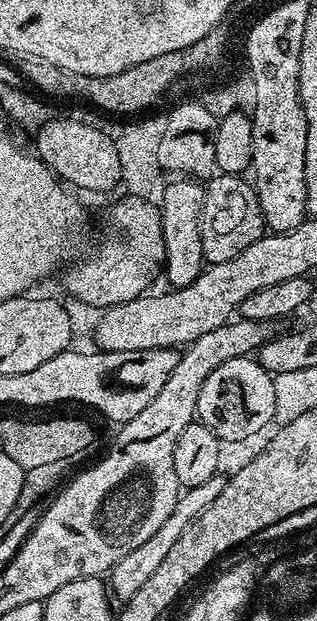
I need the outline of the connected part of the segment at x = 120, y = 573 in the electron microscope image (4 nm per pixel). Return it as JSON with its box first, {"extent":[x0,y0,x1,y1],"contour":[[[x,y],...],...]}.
{"extent":[109,475,224,602],"contour":[[[217,475],[205,483],[200,483],[198,487],[183,489],[173,507],[173,512],[165,518],[165,523],[161,523],[160,529],[151,538],[145,539],[145,543],[141,543],[141,547],[129,551],[129,555],[125,555],[125,559],[121,559],[111,569],[109,589],[114,596],[115,593],[119,596],[120,602],[133,599],[133,595],[137,595],[137,590],[148,581],[149,575],[153,575],[153,571],[157,571],[157,566],[164,561],[165,555],[169,555],[169,551],[176,545],[177,539],[181,539],[181,535],[185,535],[185,527],[189,527],[189,523],[193,523],[193,519],[197,519],[197,515],[201,515],[201,511],[205,511],[205,507],[209,507],[209,503],[213,503],[213,499],[217,499],[217,495],[221,495],[223,483],[224,478]]]}

